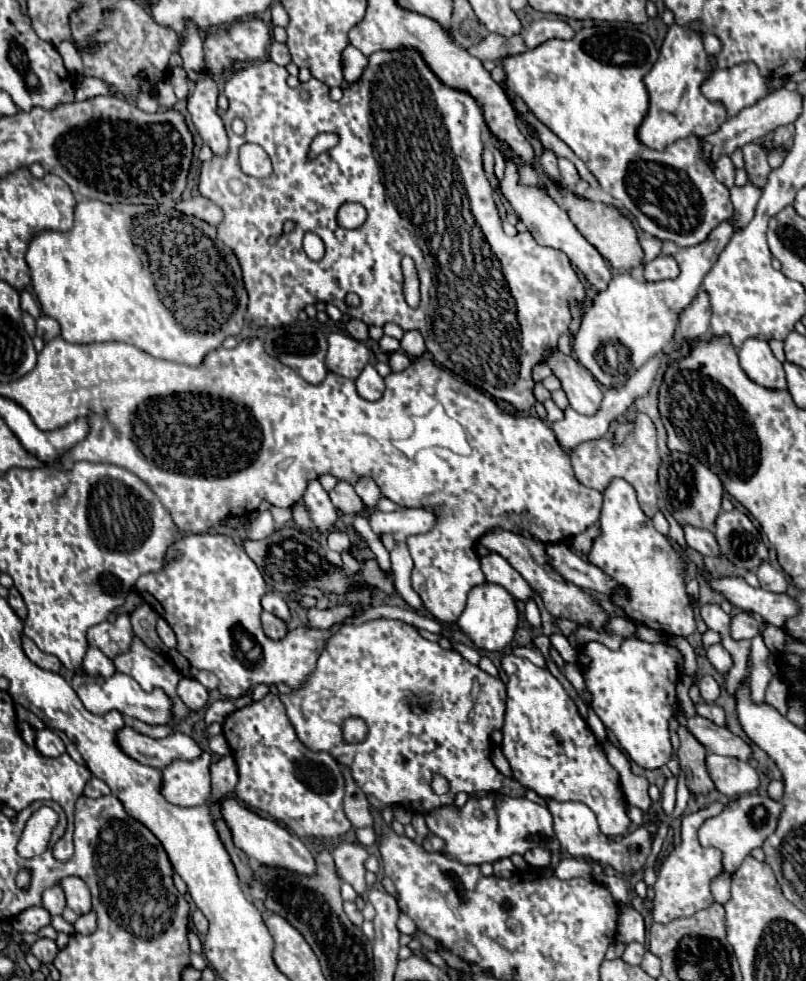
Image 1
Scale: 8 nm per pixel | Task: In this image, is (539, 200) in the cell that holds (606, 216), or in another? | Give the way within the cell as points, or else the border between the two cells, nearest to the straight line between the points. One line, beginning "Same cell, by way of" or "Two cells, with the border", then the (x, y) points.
Two cells, with the border (542, 183), (542, 186), (549, 192), (549, 195), (567, 211), (571, 221), (585, 236), (585, 239), (595, 246), (595, 249), (601, 253), (607, 262)

